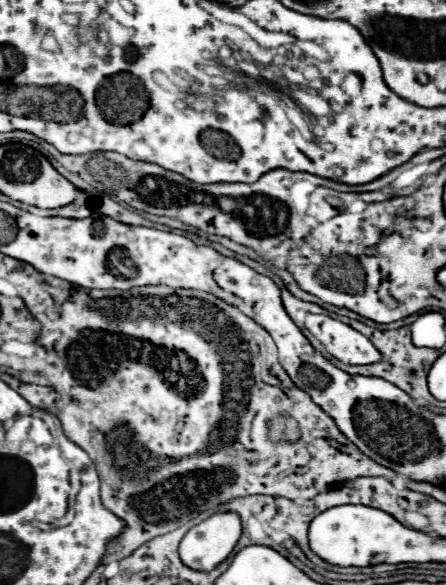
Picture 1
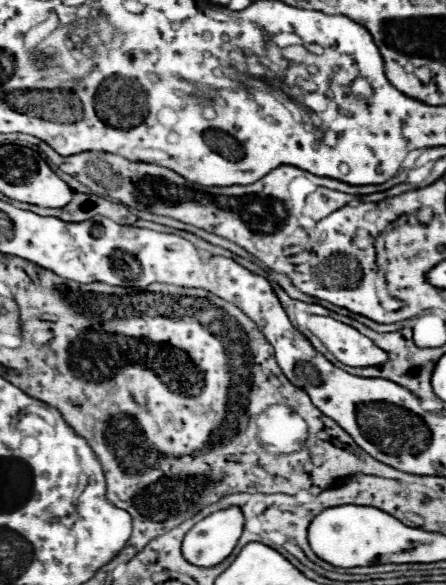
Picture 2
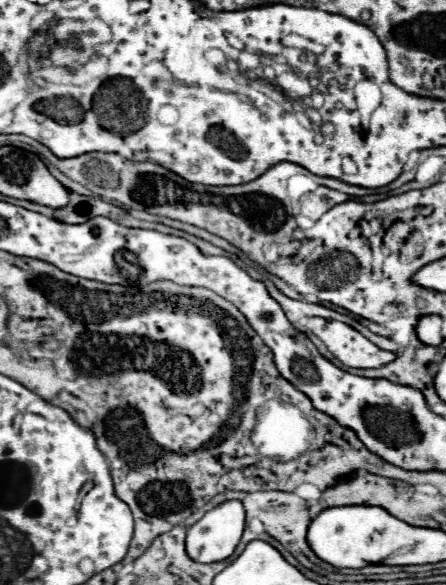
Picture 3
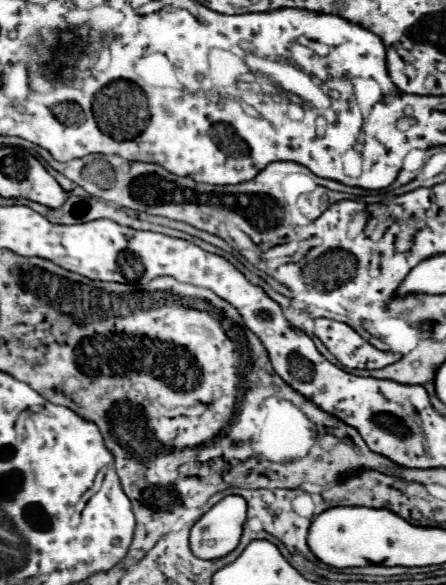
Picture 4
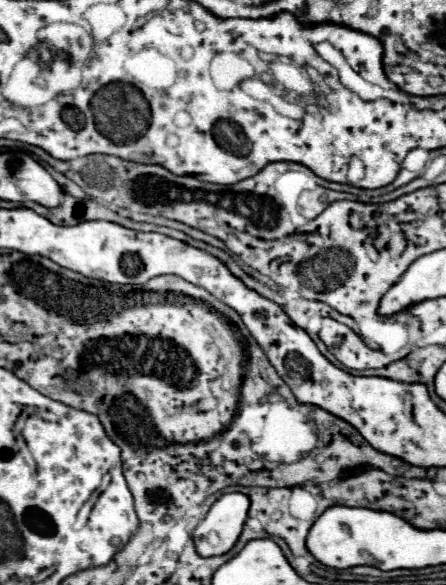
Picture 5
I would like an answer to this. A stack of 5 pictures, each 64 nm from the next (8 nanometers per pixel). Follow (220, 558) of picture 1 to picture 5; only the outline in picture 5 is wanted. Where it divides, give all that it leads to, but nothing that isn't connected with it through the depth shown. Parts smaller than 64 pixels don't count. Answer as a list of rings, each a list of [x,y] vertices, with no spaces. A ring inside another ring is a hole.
[[[222,494],[192,532],[196,552],[204,558],[226,554],[242,532],[248,508],[250,500],[246,494]]]

